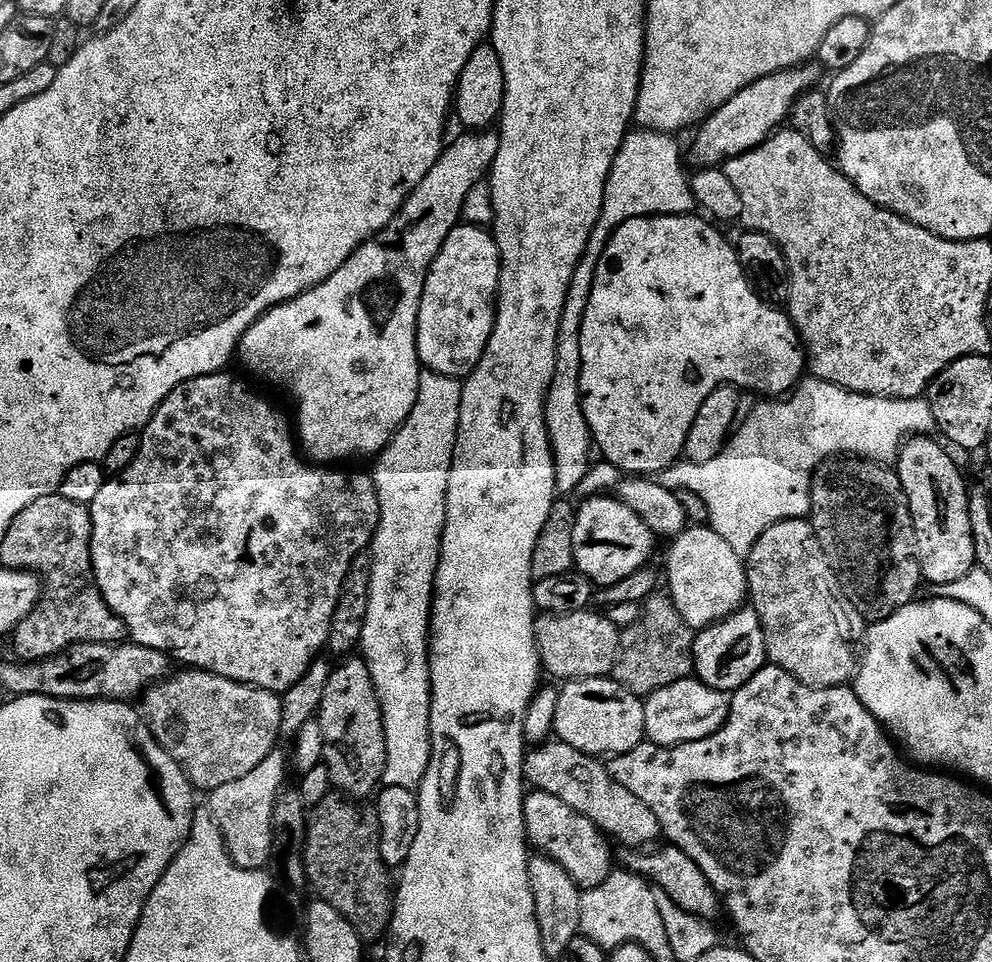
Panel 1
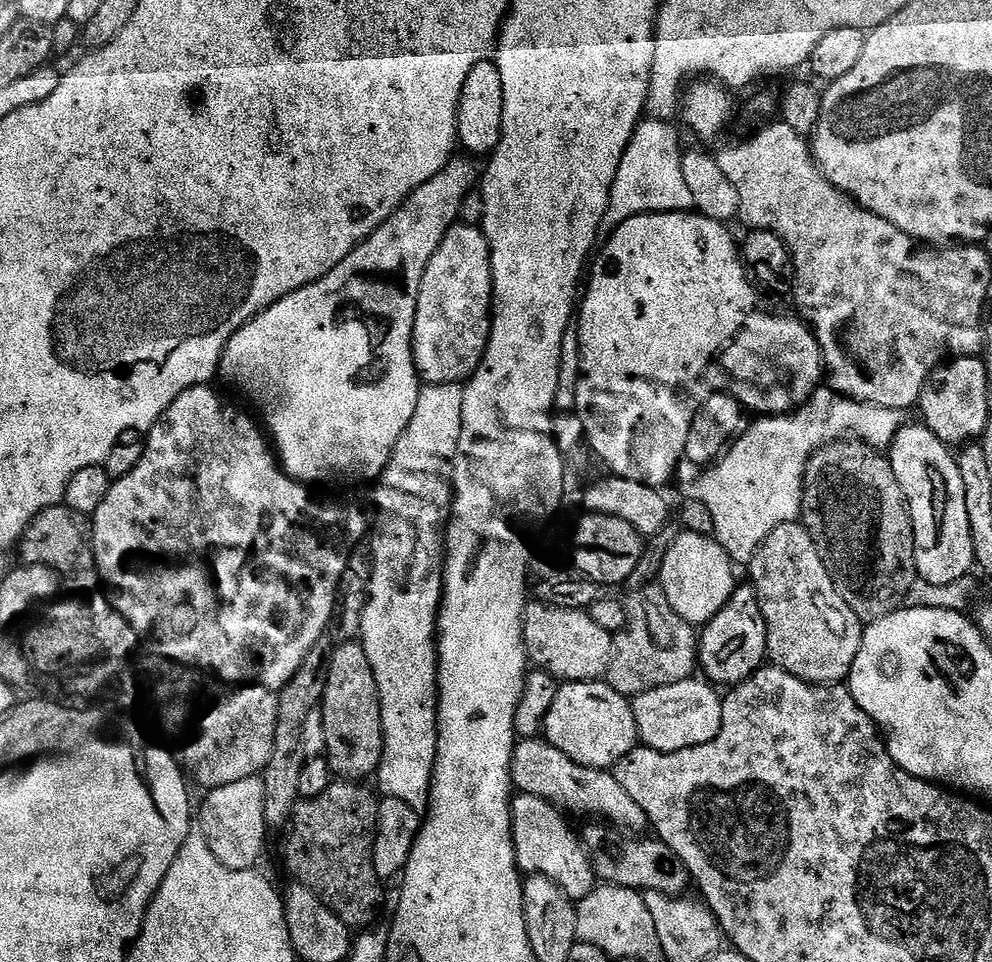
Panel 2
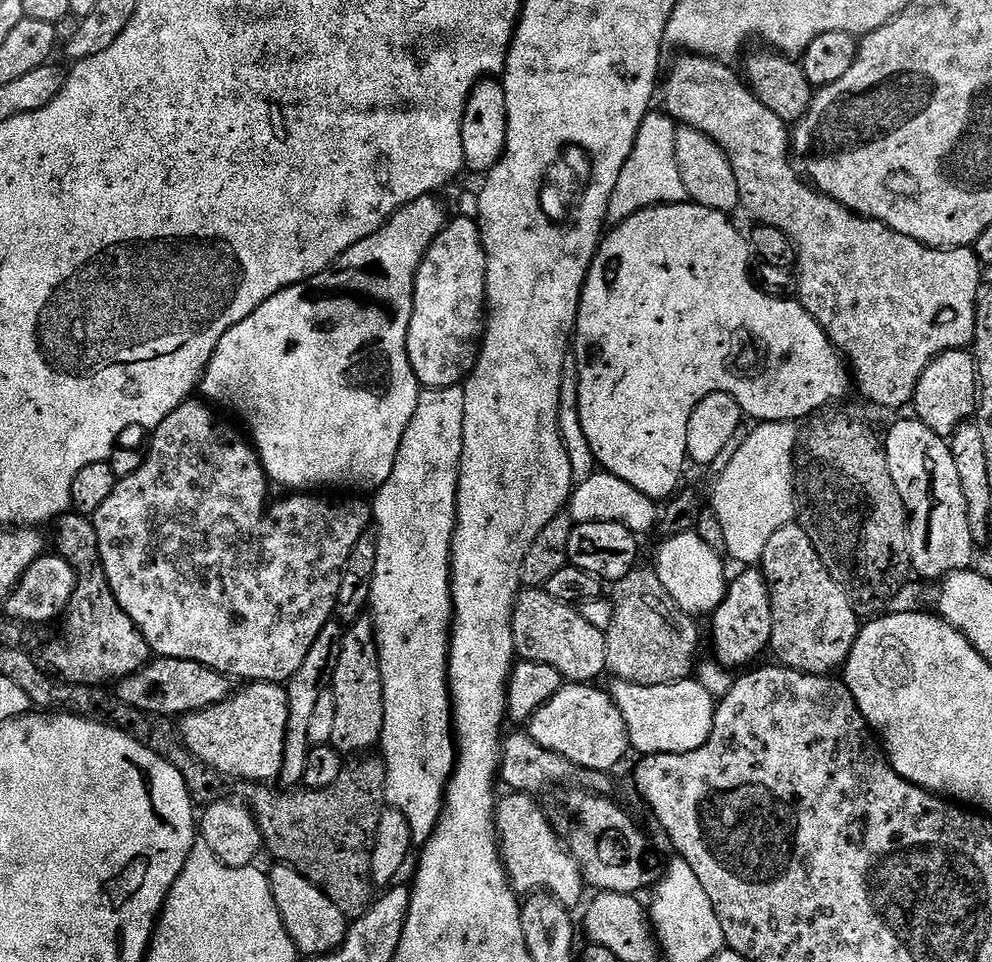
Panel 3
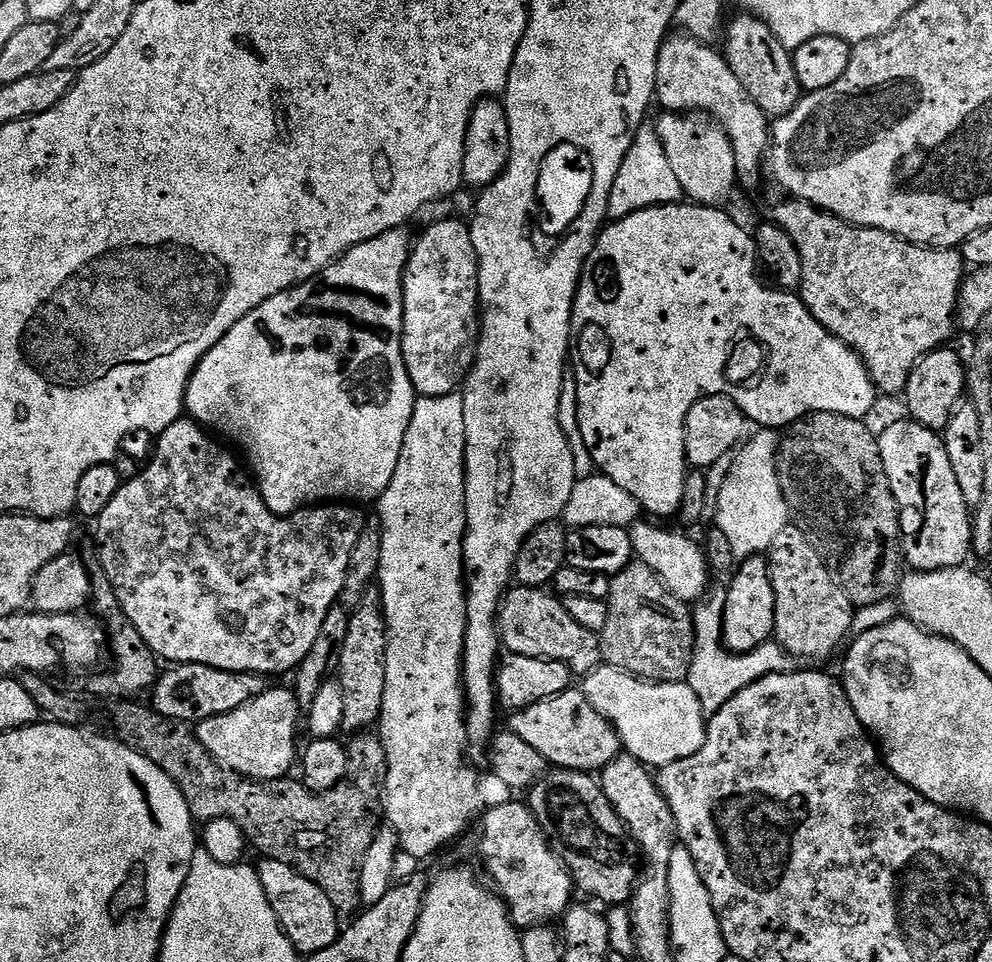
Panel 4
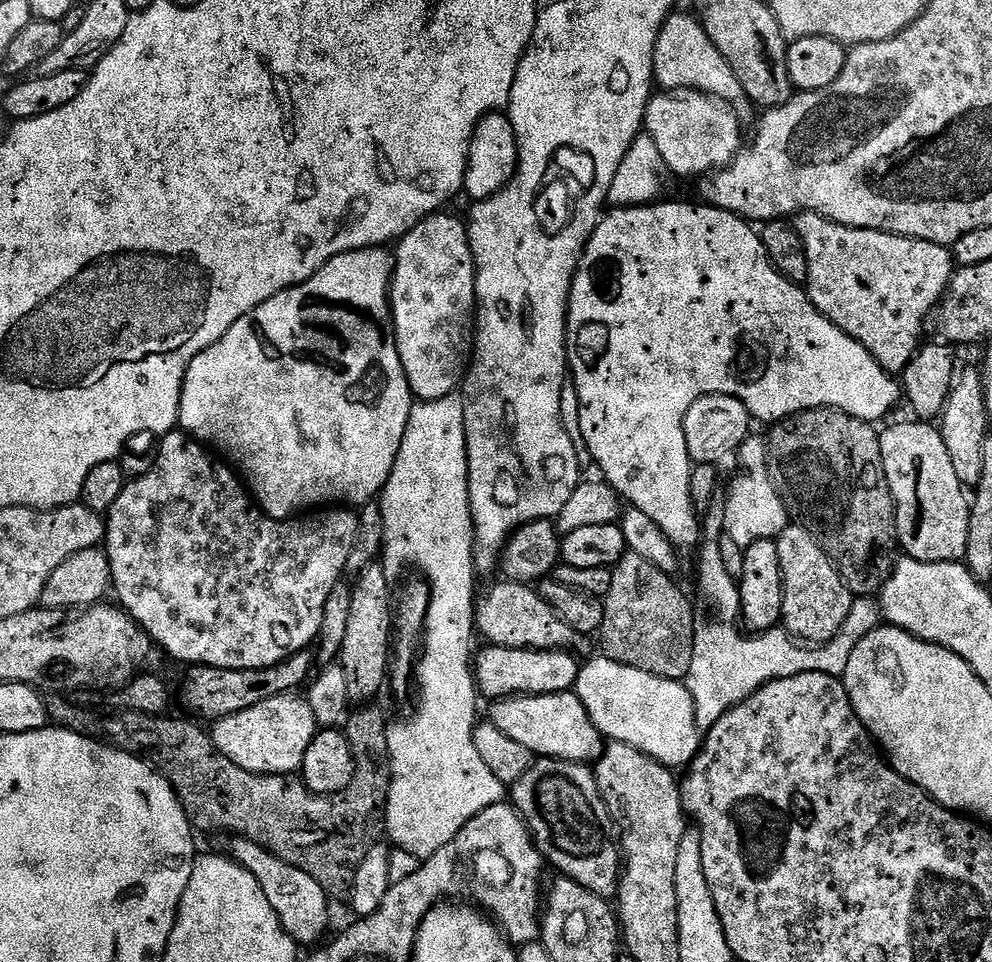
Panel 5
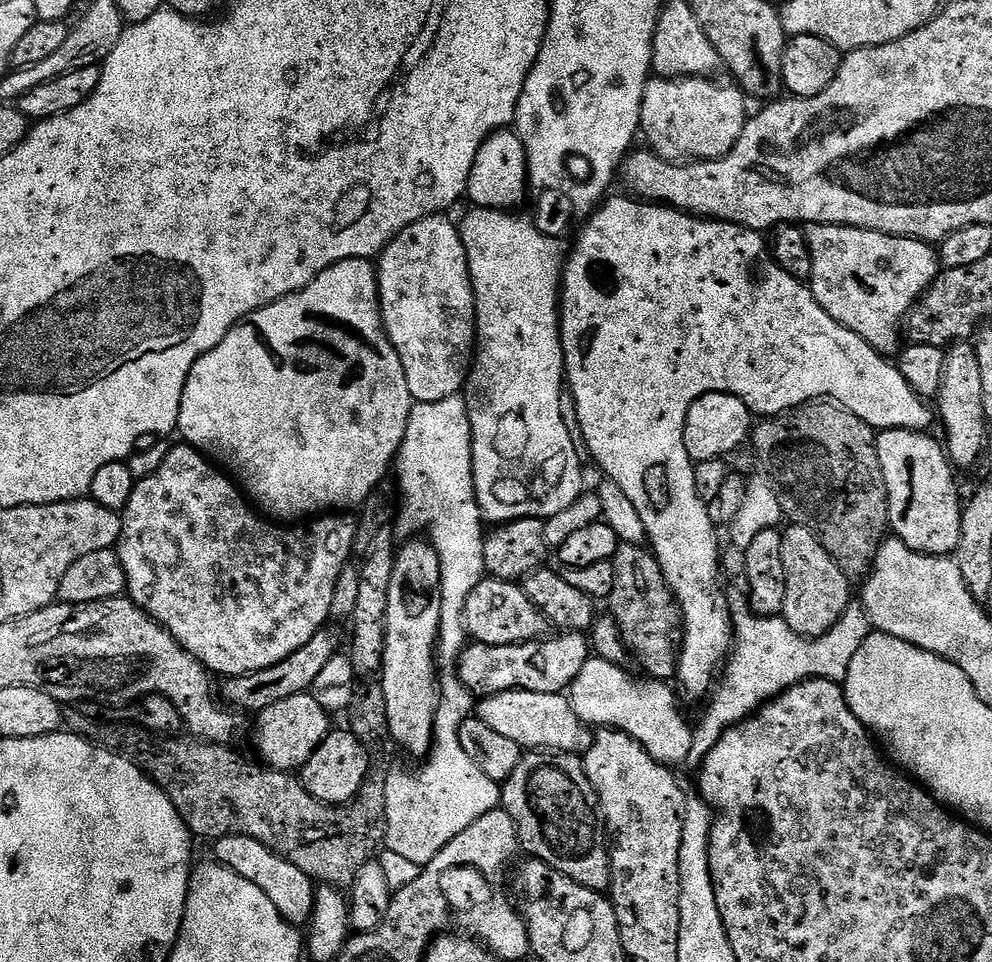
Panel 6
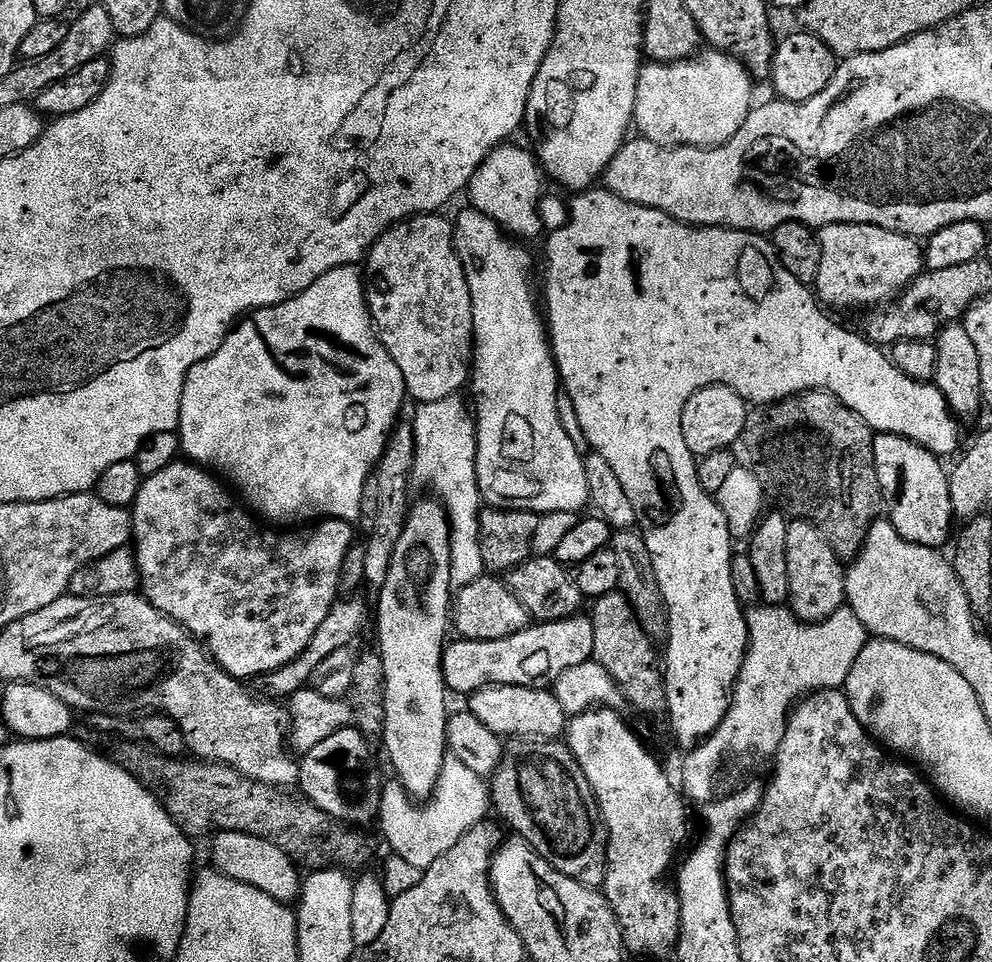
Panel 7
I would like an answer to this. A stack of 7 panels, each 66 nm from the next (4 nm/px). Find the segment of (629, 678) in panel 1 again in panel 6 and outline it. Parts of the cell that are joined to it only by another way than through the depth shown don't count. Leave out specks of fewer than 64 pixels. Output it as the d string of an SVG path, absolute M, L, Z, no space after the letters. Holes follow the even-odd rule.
M622 542L612 558L614 566L614 588L608 599L611 617L619 626L623 635L624 644L627 645L633 657L637 658L645 672L651 679L668 682L676 677L677 658L679 656L678 639L682 630L682 617L676 599L669 590L661 566L655 555L643 545Z

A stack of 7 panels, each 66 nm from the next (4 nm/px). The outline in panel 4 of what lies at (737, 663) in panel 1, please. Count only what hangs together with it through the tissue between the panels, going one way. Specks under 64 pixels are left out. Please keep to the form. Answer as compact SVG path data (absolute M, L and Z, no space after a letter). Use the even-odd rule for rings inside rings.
M761 554L758 556L751 556L749 560L739 561L738 567L731 573L730 578L732 581L727 581L726 587L728 593L726 594L726 606L724 607L724 647L728 649L729 652L749 652L754 650L758 646L769 643L773 639L776 627L774 626L774 582L770 582L770 566L768 565L767 555Z

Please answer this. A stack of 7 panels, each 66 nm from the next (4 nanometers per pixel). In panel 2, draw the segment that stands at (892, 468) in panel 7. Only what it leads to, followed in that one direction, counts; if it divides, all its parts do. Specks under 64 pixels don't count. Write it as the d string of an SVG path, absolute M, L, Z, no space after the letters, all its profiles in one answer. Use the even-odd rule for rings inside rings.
M915 422L909 428L901 427L892 438L890 459L894 474L902 486L902 494L908 503L908 513L914 526L914 558L916 575L930 586L950 586L965 579L974 568L974 538L970 538L970 517L966 515L966 489L962 486L962 474L958 474L956 456L949 445L943 444L923 423Z

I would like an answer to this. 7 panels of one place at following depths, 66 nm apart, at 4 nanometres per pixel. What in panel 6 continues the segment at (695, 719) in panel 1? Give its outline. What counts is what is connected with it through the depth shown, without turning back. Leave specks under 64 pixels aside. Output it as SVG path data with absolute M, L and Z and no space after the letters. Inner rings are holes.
M588 659L570 689L574 714L578 714L583 724L597 729L616 728L619 732L625 732L660 764L683 765L692 749L694 728L691 723L688 725L687 718L680 713L681 701L677 693L672 693L667 683L656 679L635 680L626 669L609 660Z

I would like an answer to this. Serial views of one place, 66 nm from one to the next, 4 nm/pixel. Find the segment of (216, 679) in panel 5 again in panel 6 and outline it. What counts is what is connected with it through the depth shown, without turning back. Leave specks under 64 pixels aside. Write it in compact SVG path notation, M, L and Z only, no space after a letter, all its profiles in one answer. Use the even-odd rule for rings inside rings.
M321 626L314 634L314 638L310 638L310 642L306 642L306 646L294 650L294 654L290 654L290 658L286 658L274 666L266 666L266 670L254 670L250 674L227 677L221 688L219 685L219 695L225 705L231 706L241 713L244 711L258 714L262 710L274 706L274 702L282 702L282 698L294 698L294 694L302 694L311 690L314 686L314 678L318 678L319 671L326 666L326 662L330 662L330 658L337 656L340 651L339 634L328 626Z

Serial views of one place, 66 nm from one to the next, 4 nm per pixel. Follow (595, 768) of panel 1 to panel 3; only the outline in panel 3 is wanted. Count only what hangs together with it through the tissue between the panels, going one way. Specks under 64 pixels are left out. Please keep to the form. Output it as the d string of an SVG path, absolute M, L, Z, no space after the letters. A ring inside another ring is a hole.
M512 730L503 737L500 749L500 775L505 789L513 792L527 792L529 794L540 794L545 790L555 789L557 786L575 786L585 788L587 792L597 794L611 793L612 776L607 772L590 770L562 758L562 754L546 750L534 742L534 738L524 730Z

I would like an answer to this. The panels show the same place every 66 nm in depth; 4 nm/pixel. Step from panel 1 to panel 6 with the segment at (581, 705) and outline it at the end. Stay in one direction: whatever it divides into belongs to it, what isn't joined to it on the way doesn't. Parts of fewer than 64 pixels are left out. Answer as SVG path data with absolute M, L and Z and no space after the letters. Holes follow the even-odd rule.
M510 690L483 697L475 705L475 715L490 730L518 742L521 750L551 750L580 754L590 743L589 725L574 714L571 699L564 694L538 694L530 690Z

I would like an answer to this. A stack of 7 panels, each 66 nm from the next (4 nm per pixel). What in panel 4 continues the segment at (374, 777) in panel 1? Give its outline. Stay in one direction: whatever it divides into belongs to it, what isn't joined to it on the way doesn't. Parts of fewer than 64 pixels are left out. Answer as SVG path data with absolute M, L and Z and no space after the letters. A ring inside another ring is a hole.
M369 586L360 597L358 606L351 609L350 631L346 634L346 642L342 642L342 654L335 667L342 686L342 722L345 733L359 734L371 729L380 719L382 698L386 694L387 645L388 631L384 607L380 601L380 589Z

